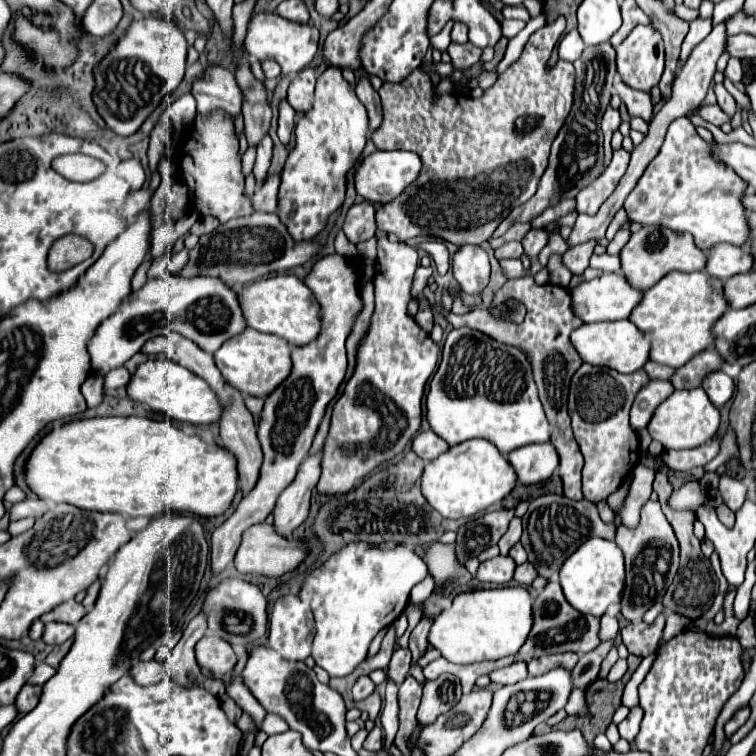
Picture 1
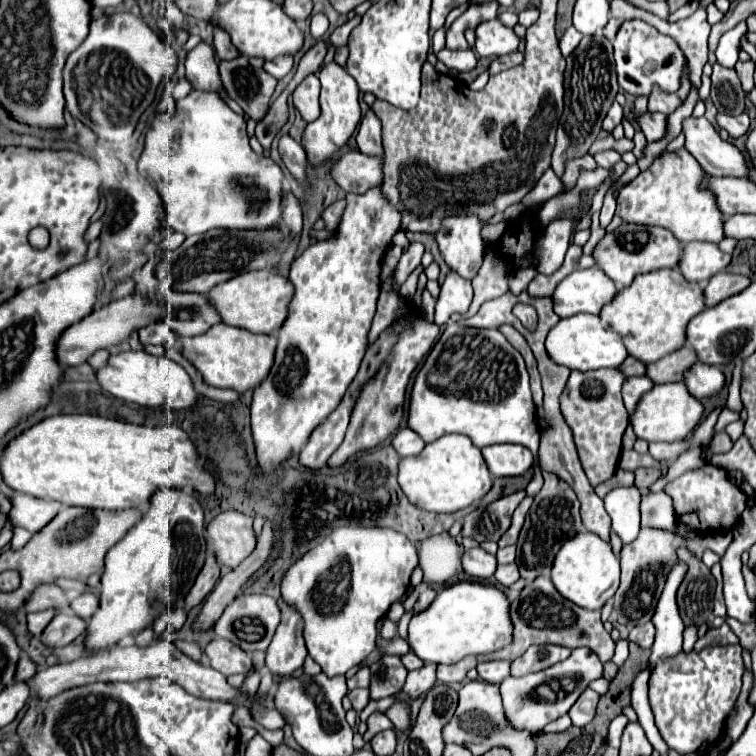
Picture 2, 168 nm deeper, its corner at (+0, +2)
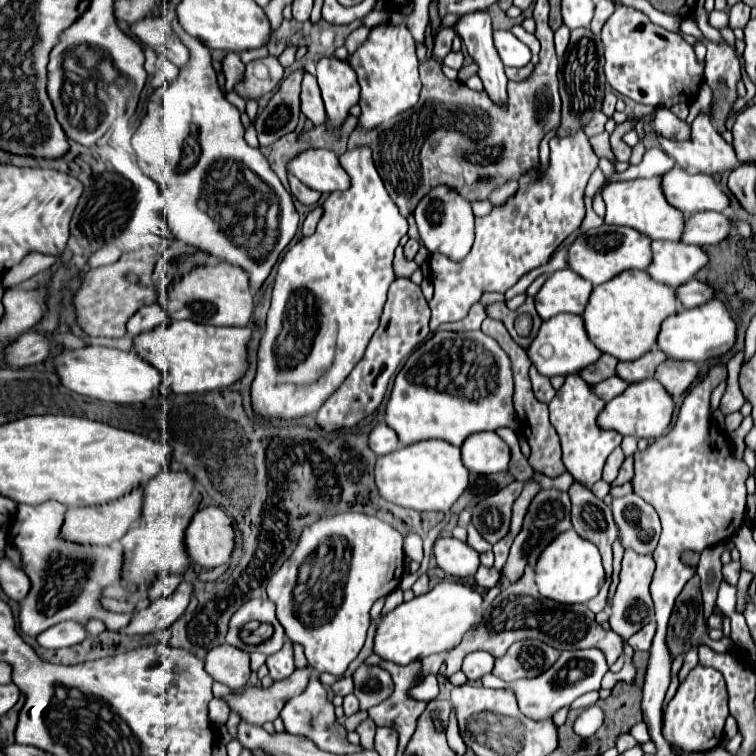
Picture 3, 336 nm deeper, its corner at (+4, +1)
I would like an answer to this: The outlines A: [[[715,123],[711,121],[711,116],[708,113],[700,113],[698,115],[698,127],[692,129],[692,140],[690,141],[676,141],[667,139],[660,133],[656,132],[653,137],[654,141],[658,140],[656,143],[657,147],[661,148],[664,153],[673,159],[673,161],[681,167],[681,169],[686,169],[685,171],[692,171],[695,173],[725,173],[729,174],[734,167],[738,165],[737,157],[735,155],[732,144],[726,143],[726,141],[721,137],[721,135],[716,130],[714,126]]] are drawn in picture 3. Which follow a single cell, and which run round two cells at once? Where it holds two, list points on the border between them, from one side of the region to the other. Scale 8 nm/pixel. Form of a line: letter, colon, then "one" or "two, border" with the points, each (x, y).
A: one

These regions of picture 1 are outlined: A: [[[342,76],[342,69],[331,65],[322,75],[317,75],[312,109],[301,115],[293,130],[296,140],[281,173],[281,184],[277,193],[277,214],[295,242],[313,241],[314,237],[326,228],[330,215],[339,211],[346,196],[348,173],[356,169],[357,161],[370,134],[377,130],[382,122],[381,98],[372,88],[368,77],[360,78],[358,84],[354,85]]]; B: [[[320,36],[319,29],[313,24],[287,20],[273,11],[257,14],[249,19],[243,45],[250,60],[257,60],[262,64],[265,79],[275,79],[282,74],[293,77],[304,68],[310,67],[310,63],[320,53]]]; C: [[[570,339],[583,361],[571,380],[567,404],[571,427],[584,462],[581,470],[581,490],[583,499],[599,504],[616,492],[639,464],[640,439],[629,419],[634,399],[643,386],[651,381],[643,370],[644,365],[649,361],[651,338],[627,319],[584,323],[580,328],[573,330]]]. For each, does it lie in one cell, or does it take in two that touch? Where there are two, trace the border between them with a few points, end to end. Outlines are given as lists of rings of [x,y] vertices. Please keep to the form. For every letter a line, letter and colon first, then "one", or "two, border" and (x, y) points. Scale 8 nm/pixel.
A: two, border (355, 85), (355, 94), (367, 112), (368, 131), (370, 133)
B: two, border (260, 61), (273, 60), (279, 66), (281, 74)
C: two, border (583, 363), (607, 366), (621, 373), (633, 373), (637, 369), (642, 369)

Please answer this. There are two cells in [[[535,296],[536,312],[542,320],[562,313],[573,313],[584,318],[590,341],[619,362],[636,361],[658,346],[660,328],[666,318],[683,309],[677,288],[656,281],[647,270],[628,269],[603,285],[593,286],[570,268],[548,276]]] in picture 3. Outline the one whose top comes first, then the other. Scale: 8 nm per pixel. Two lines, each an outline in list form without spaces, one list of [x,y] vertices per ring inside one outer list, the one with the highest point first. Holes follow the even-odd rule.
[[[570,268],[548,276],[535,296],[536,312],[542,320],[562,313],[581,315],[587,309],[593,283]]]
[[[628,269],[603,285],[594,286],[587,309],[581,314],[590,341],[607,355],[612,355],[619,362],[636,361],[658,346],[660,328],[666,318],[679,313],[683,309],[677,295],[677,288],[656,281],[647,270]]]

